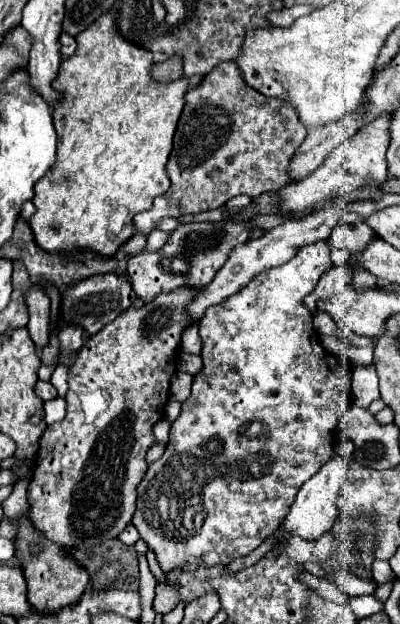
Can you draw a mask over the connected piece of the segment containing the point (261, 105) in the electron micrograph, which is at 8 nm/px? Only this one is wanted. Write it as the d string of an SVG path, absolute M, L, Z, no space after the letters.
M222 61L204 77L198 87L186 93L186 105L174 135L174 149L166 165L172 185L164 195L156 197L150 213L140 213L134 217L136 233L148 237L164 217L180 219L182 215L196 215L208 209L216 209L242 193L260 197L268 191L280 191L290 181L290 161L296 149L302 145L304 137L306 129L300 125L300 119L290 105L284 105L280 99L270 99L246 85L236 61Z

